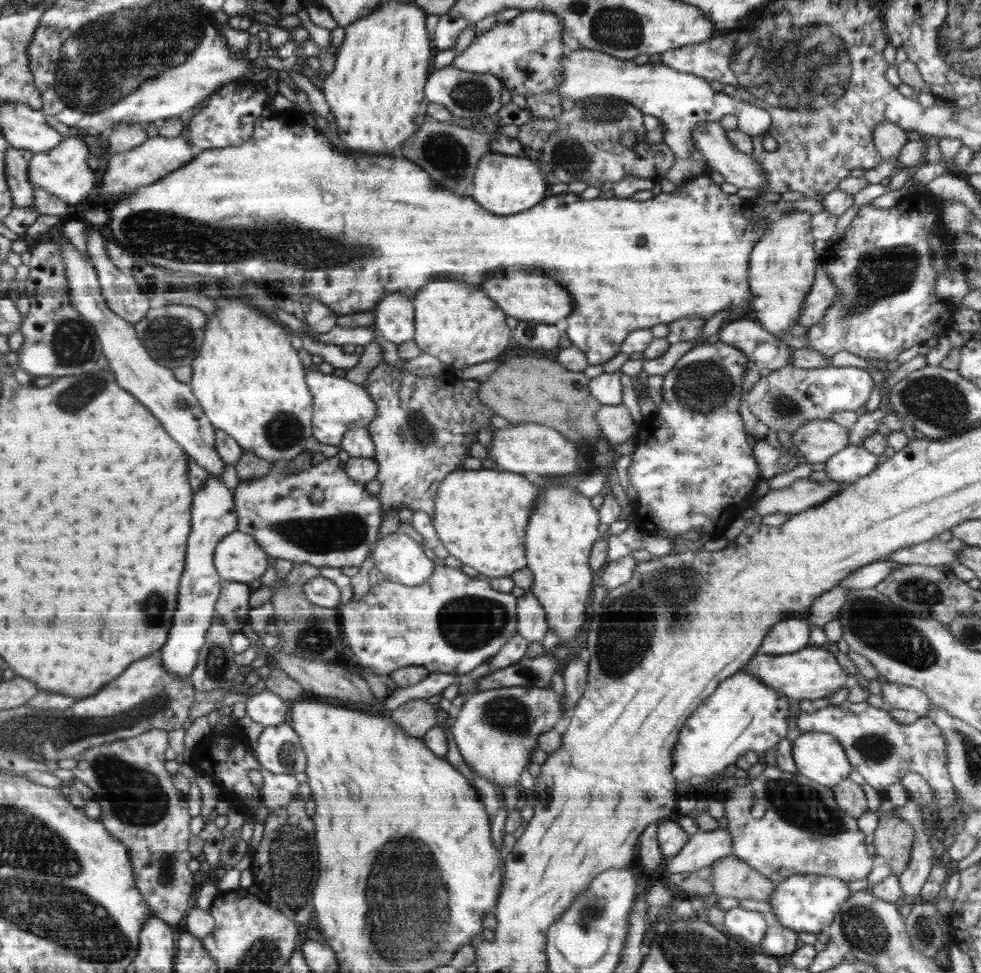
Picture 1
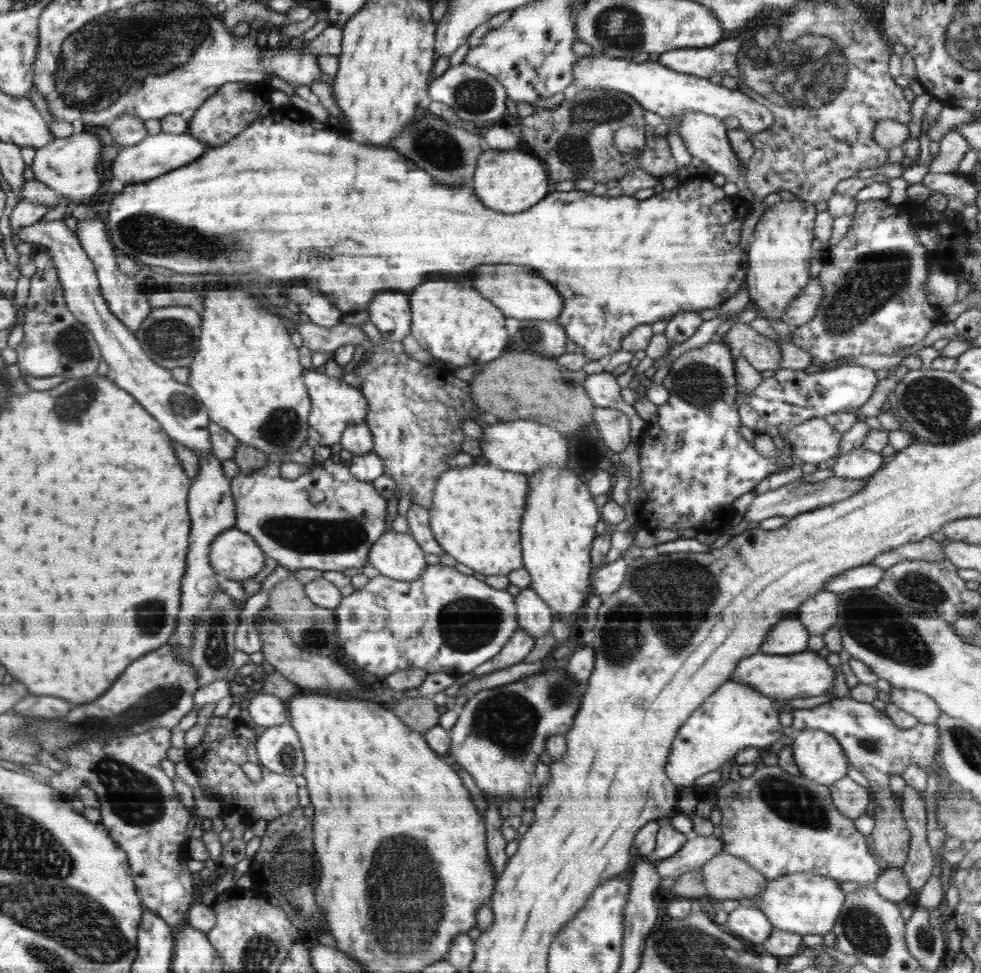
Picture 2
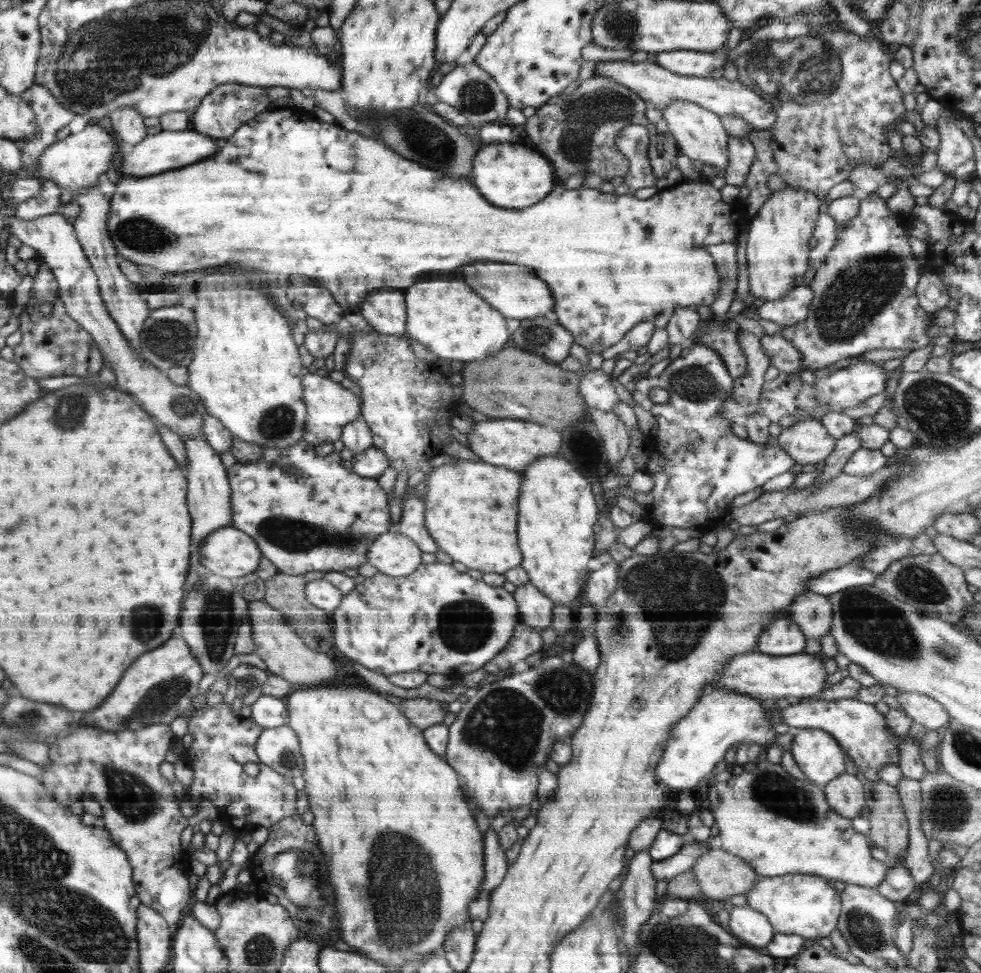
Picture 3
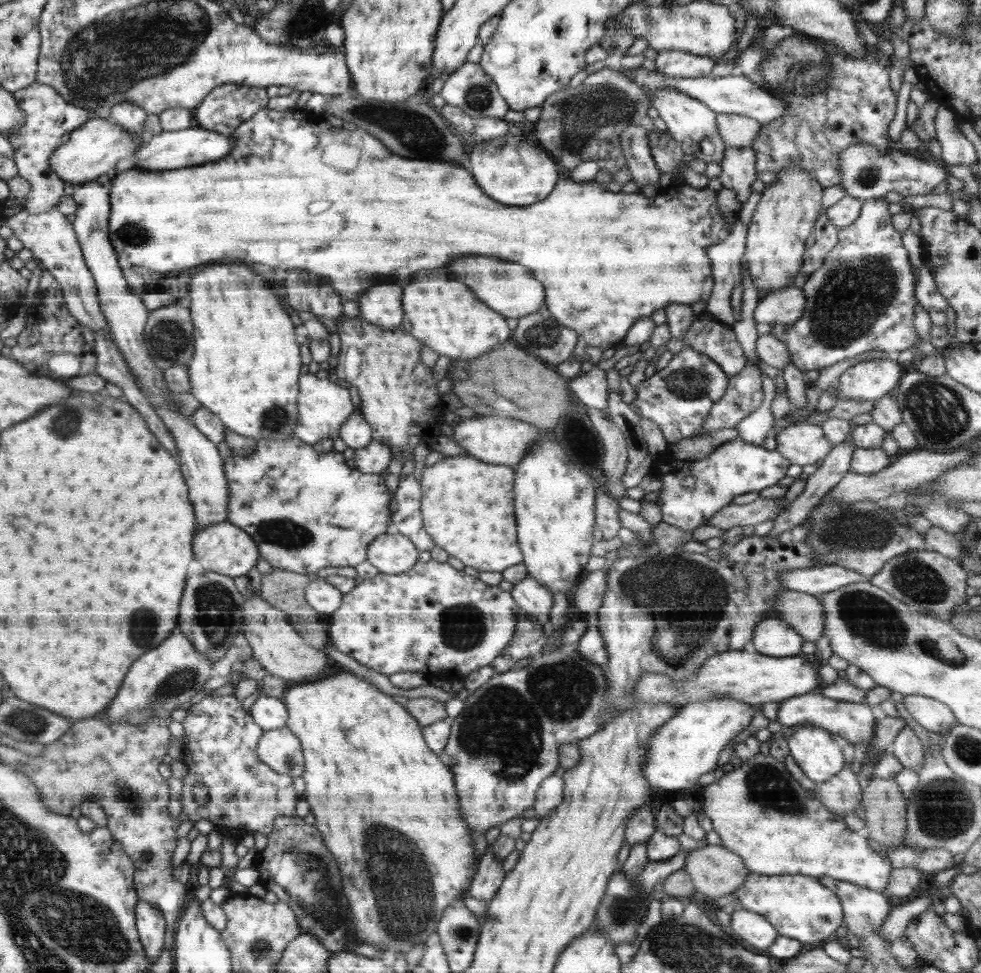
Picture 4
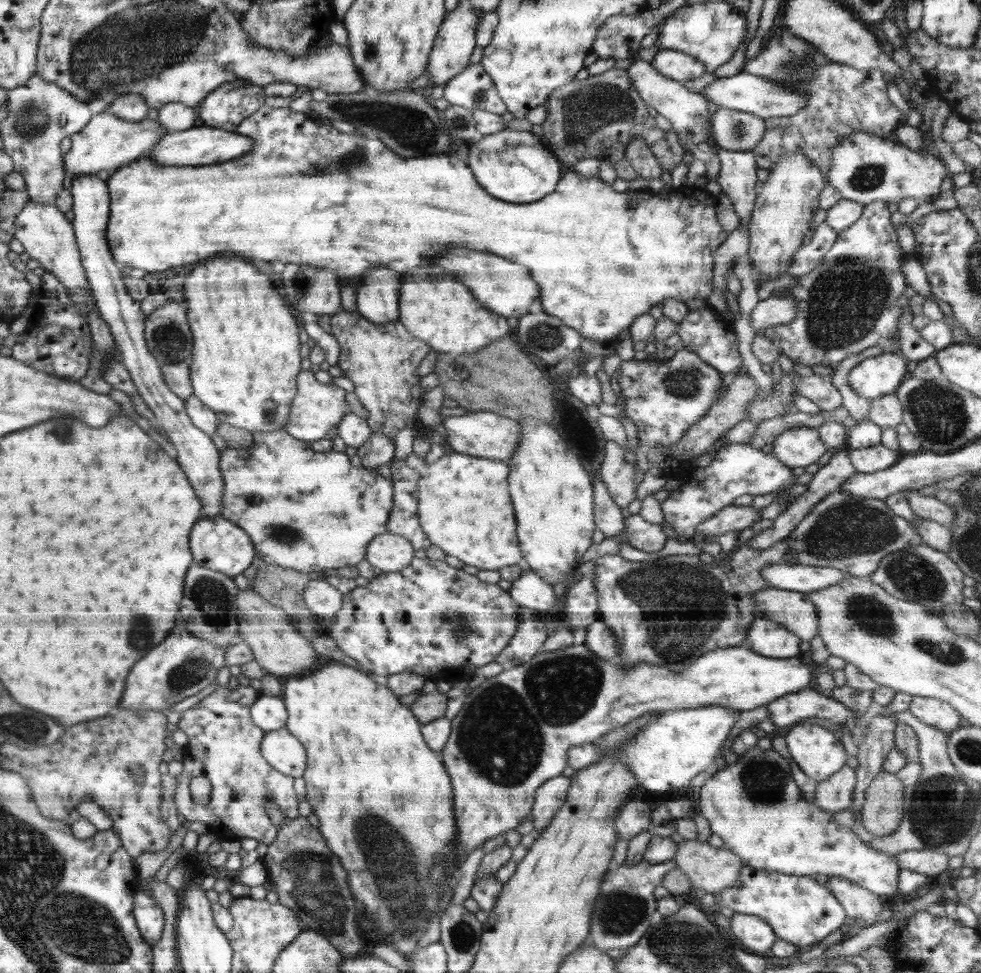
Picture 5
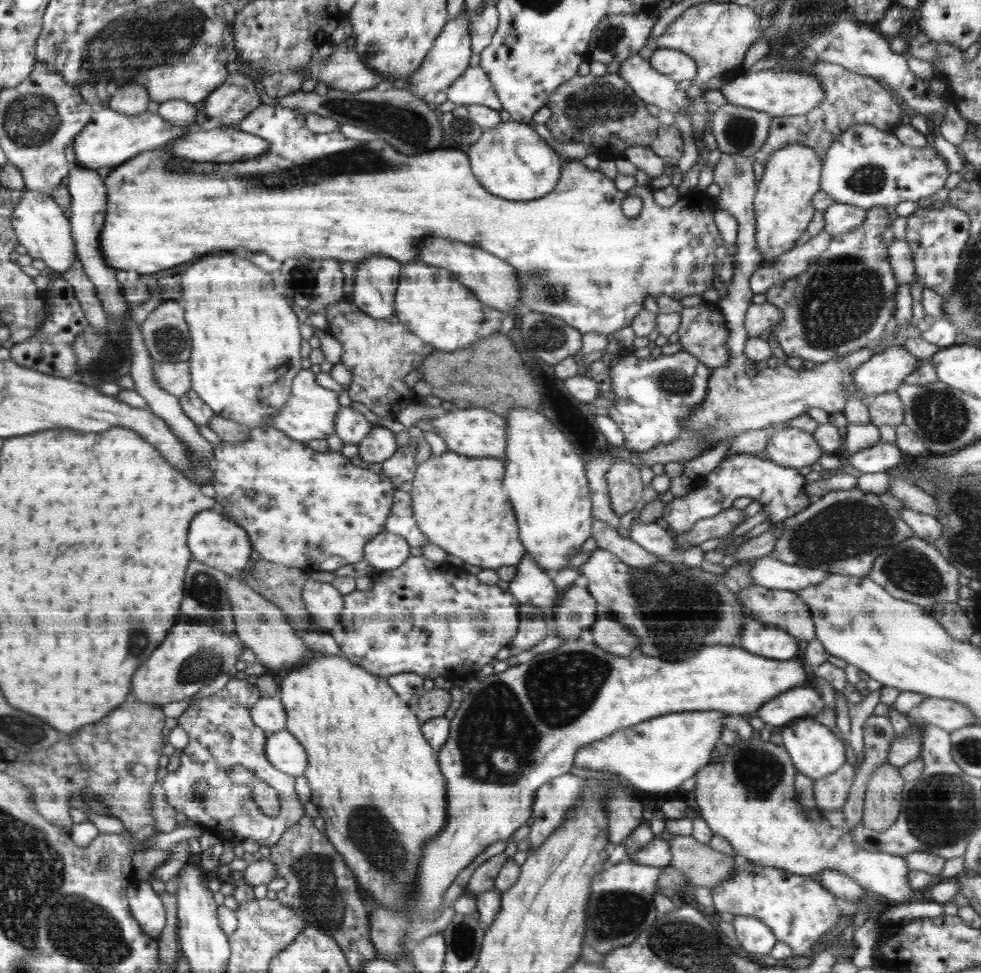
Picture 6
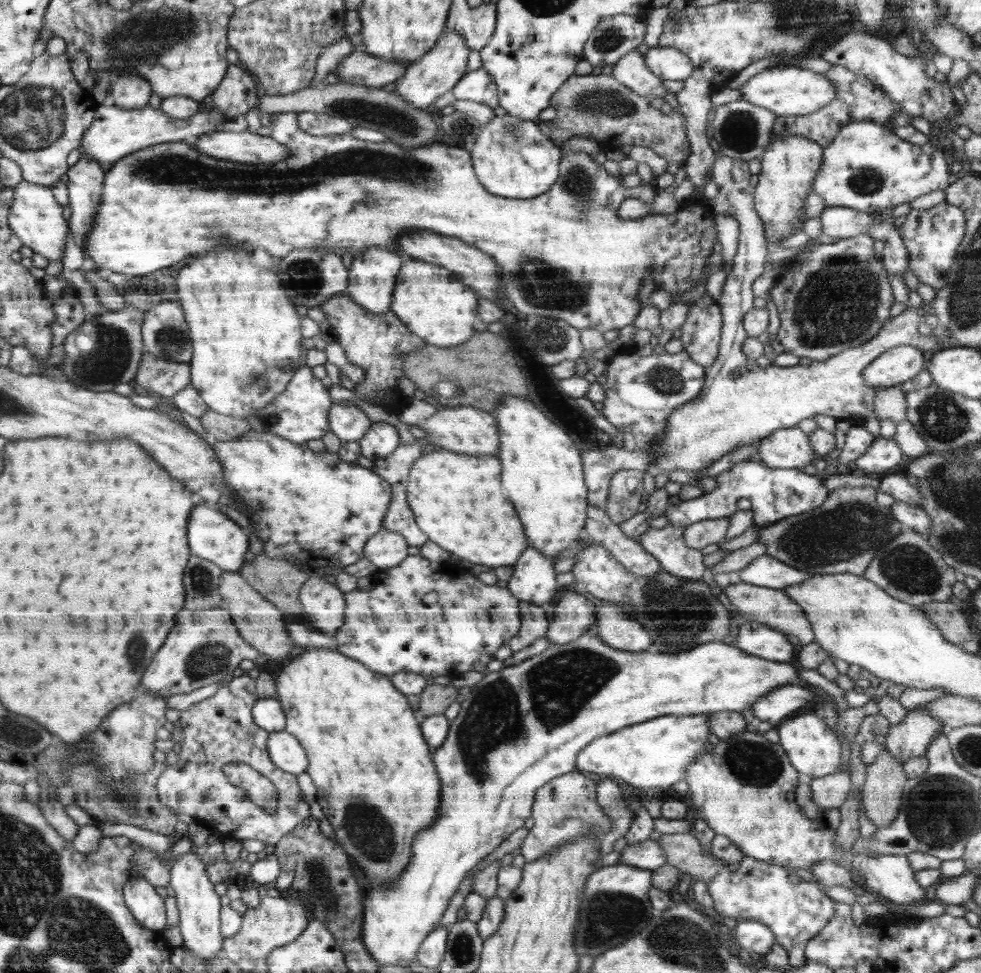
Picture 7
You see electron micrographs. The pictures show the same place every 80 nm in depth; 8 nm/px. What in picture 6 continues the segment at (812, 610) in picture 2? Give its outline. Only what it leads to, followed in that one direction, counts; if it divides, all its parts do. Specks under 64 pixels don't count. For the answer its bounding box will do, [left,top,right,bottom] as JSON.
[737,583,816,642]

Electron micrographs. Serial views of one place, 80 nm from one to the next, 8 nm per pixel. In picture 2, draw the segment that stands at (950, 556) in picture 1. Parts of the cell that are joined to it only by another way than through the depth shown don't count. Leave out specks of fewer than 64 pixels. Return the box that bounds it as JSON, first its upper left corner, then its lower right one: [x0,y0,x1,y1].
[869,536,945,570]

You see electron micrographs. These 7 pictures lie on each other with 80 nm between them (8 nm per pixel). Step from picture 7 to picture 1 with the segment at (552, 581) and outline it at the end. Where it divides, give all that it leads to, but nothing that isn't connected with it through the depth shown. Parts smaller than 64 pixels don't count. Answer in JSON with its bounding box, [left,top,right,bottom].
[517,591,549,640]

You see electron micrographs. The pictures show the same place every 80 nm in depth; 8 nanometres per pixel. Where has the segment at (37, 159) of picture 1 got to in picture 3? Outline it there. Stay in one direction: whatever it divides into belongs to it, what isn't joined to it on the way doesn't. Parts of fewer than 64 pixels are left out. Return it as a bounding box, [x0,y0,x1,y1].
[37,121,117,195]

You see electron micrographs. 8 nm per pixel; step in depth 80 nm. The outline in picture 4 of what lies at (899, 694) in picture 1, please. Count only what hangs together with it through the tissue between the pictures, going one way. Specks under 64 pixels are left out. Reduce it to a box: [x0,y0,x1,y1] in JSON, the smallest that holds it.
[903,695,958,734]

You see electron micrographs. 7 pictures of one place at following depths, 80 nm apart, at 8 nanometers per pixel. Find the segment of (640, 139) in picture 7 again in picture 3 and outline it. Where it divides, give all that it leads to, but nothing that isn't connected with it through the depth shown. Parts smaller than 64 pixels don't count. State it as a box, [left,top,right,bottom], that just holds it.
[524,75,680,182]

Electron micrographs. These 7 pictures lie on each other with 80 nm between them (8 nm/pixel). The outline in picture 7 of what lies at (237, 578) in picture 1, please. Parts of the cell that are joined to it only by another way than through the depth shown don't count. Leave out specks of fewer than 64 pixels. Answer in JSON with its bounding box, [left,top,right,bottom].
[189,503,248,572]

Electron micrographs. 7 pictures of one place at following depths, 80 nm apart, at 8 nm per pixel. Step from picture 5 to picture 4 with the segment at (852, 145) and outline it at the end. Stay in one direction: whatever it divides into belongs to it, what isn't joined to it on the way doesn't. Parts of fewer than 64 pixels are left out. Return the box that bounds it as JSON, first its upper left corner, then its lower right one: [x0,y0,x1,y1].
[839,142,950,201]

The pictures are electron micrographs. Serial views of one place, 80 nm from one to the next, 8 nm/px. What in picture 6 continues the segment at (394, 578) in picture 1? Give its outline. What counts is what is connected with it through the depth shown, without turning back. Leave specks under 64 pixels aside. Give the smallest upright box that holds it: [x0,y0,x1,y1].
[366,530,411,571]

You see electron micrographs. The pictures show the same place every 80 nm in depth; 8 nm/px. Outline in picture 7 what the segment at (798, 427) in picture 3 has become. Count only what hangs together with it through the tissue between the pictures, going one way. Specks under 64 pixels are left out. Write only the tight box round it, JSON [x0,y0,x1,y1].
[758,427,817,469]

